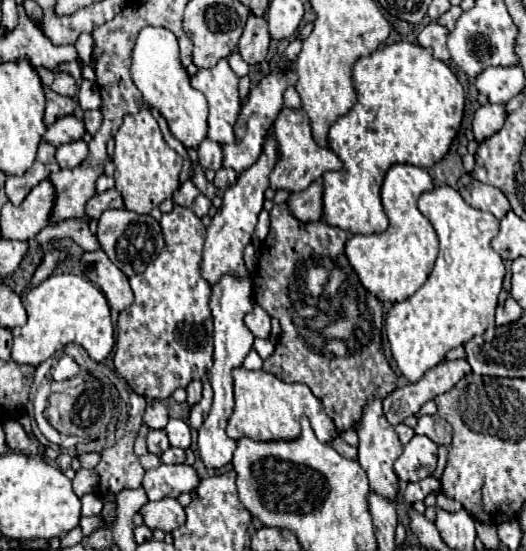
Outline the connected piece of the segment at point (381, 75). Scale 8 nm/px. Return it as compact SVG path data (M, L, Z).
M396 42L382 46L376 52L362 56L352 68L354 88L358 102L354 108L338 118L328 134L328 146L344 162L342 170L326 172L324 178L324 222L352 234L378 234L388 228L388 218L380 202L380 186L392 164L414 164L430 168L440 162L458 128L464 114L464 90L456 74L440 60L432 58L432 52L410 42Z

